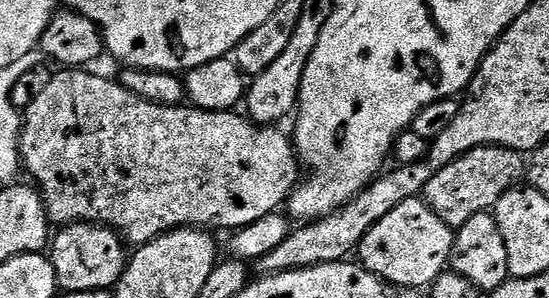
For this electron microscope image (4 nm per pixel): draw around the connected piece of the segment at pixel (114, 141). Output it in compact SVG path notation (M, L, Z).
M57 70L57 73L38 90L37 97L29 104L29 109L24 109L21 126L21 162L24 171L33 175L32 183L39 189L45 202L45 213L57 226L100 221L133 246L146 244L148 240L154 240L156 236L172 232L175 228L196 226L202 230L214 230L213 228L240 230L251 222L259 222L259 218L278 211L288 201L293 189L299 183L299 175L297 176L299 157L292 139L286 133L284 136L280 132L282 130L280 127L255 124L244 115L241 117L236 116L237 114L233 110L204 112L201 108L192 106L154 104L151 100L145 100L133 92L128 92L116 79L108 80L105 76L96 76L93 70Z

